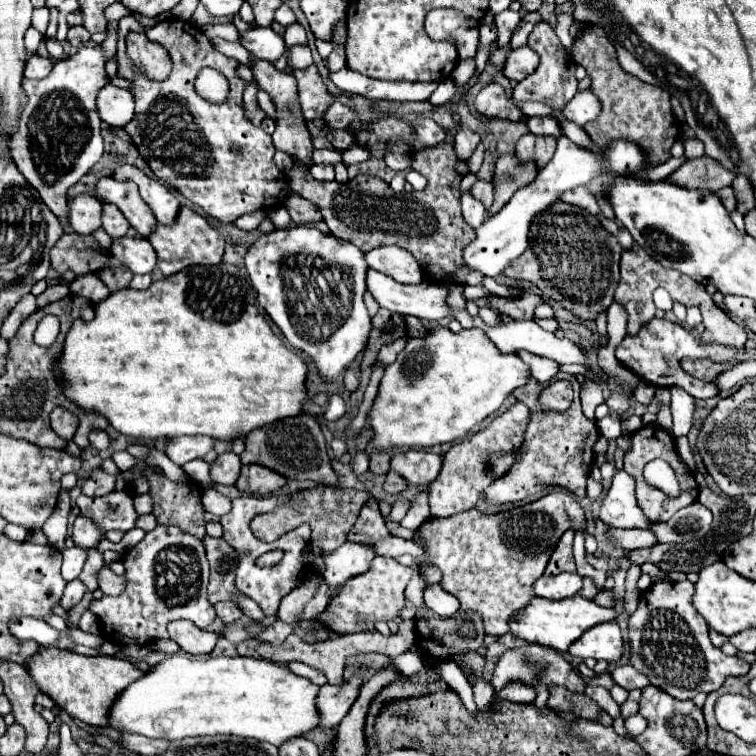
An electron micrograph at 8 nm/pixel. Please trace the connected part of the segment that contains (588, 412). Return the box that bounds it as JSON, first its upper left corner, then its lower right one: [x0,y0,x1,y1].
[581,386,605,420]

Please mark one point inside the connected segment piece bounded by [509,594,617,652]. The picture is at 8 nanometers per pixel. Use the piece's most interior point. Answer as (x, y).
(557, 623)

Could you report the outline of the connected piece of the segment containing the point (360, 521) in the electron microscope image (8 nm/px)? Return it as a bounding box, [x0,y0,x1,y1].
[347,498,423,558]

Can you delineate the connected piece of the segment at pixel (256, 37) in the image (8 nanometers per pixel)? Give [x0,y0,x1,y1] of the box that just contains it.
[239,28,285,62]

